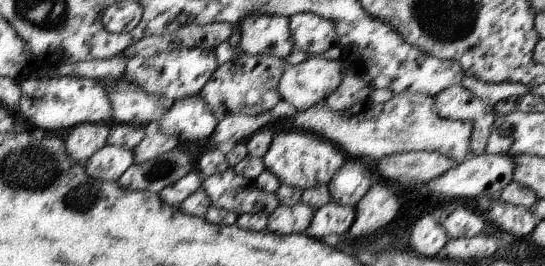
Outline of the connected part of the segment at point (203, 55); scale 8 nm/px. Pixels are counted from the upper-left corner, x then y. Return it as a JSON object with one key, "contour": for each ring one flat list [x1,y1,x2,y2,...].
{"contour":[[177,47,171,52,154,53,149,58,136,55,127,60,123,75,140,89,173,102,179,97,197,95,217,68,214,49]]}

